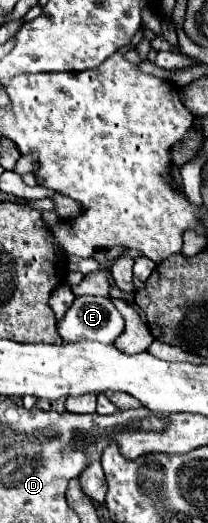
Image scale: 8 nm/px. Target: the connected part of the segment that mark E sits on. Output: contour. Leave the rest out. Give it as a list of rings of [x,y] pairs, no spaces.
[[[79,296],[57,322],[57,332],[65,342],[95,340],[101,344],[113,344],[123,332],[123,316],[109,298]]]

